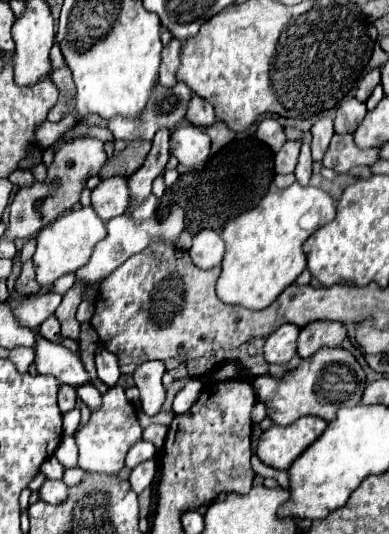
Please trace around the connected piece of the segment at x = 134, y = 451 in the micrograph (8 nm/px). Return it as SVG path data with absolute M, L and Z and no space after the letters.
M140 439L136 445L132 445L132 449L128 451L126 455L126 467L136 467L140 461L146 461L146 459L152 459L156 455L156 447L150 443L150 441L144 441Z

